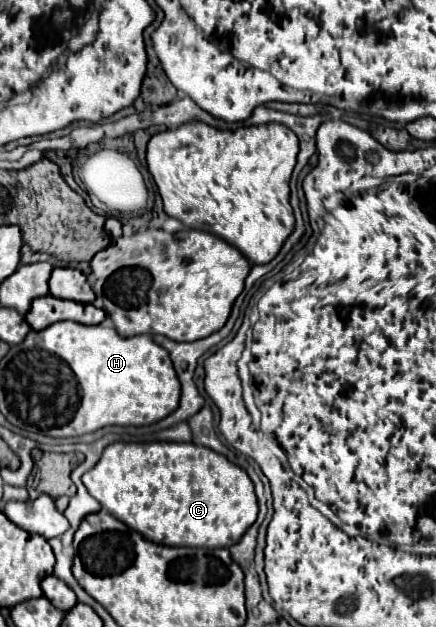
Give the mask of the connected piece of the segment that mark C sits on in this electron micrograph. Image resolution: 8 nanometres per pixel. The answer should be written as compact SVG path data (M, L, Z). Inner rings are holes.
M112 443L104 449L96 467L84 473L82 483L108 513L126 523L130 529L142 533L146 539L162 545L208 549L232 547L258 517L258 499L248 473L230 463L224 455L194 443Z

